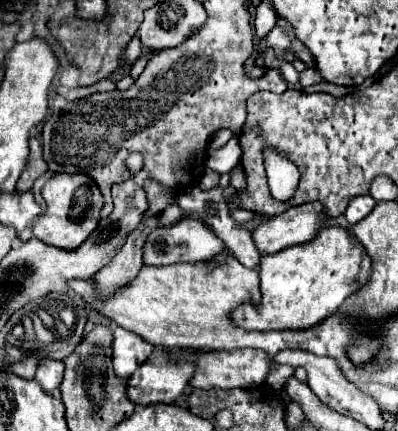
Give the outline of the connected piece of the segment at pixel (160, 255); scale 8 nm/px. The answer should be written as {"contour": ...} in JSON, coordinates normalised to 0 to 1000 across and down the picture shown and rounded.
{"contour":[[[457,503],[447,517],[432,527],[407,527],[382,536],[362,568],[362,610],[367,615],[432,615],[432,610],[492,610],[492,606],[518,606],[533,601],[553,587],[563,587],[563,559],[543,550],[543,541],[518,527],[518,517],[503,517],[503,508],[482,503]]]}

